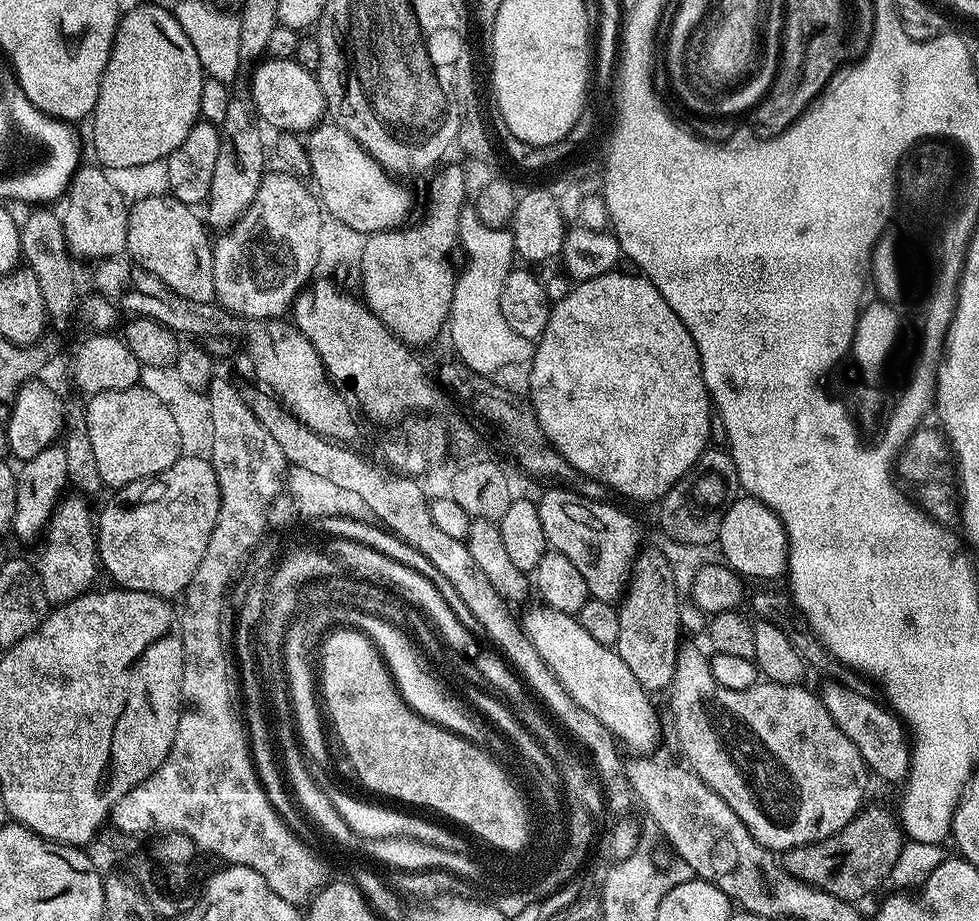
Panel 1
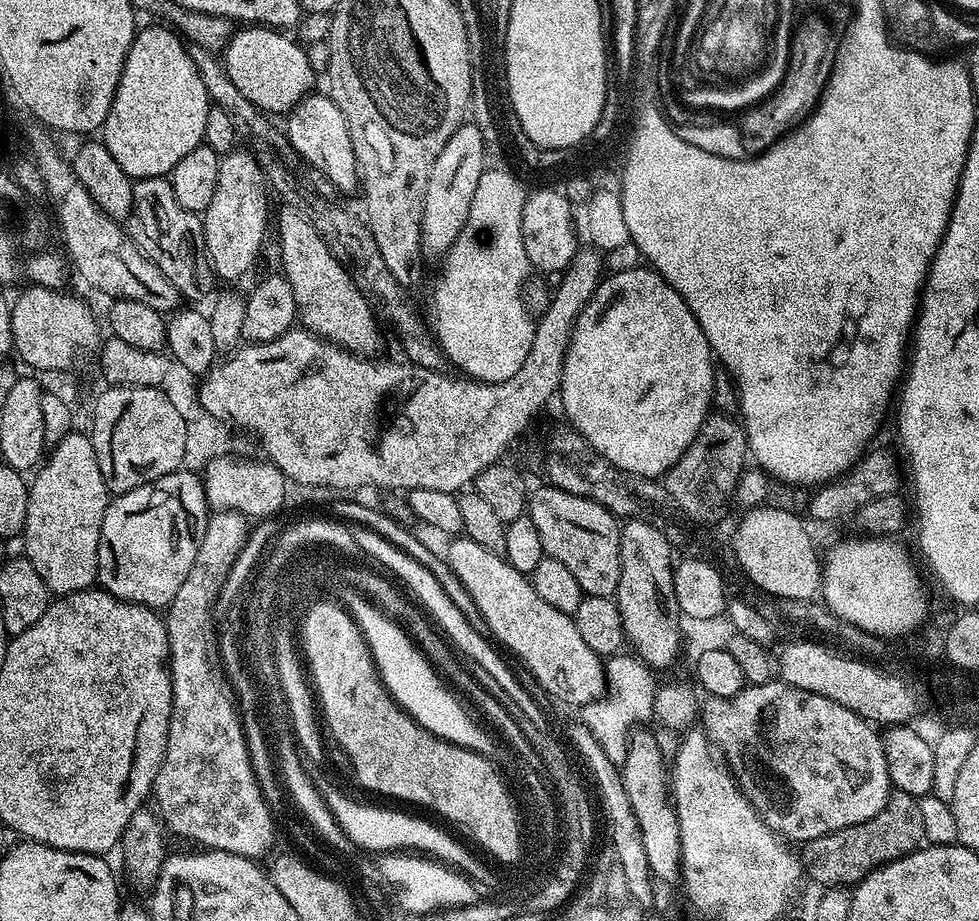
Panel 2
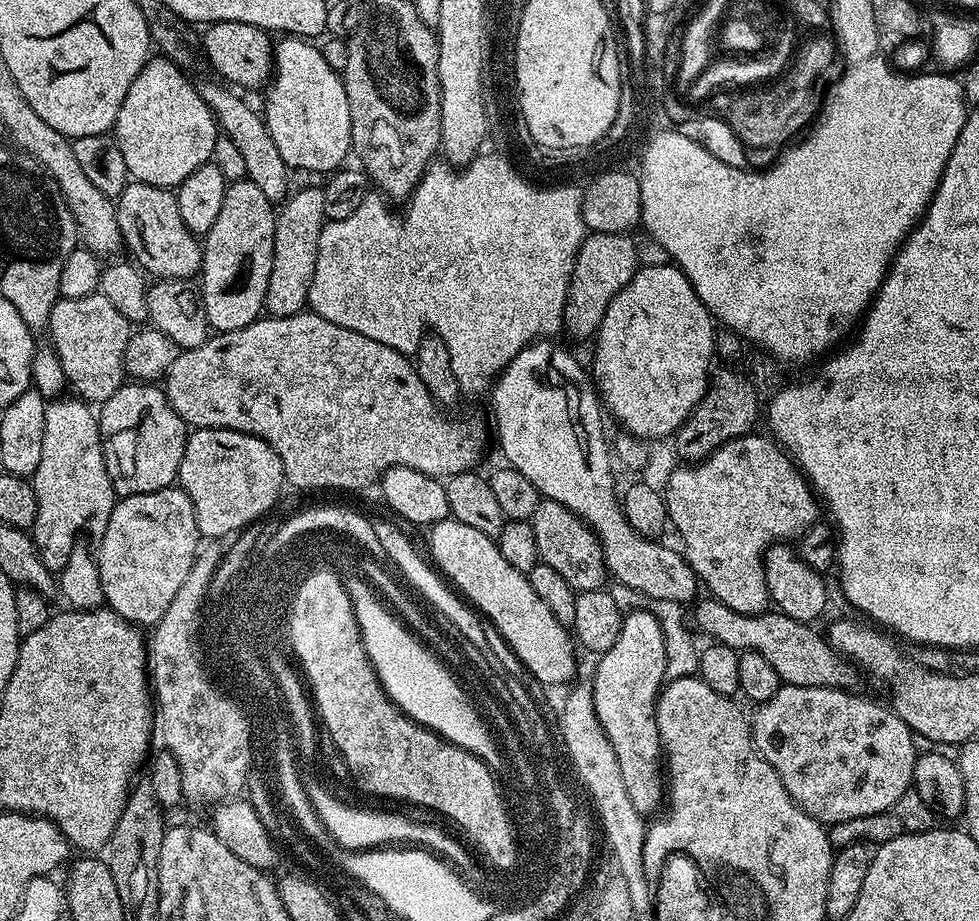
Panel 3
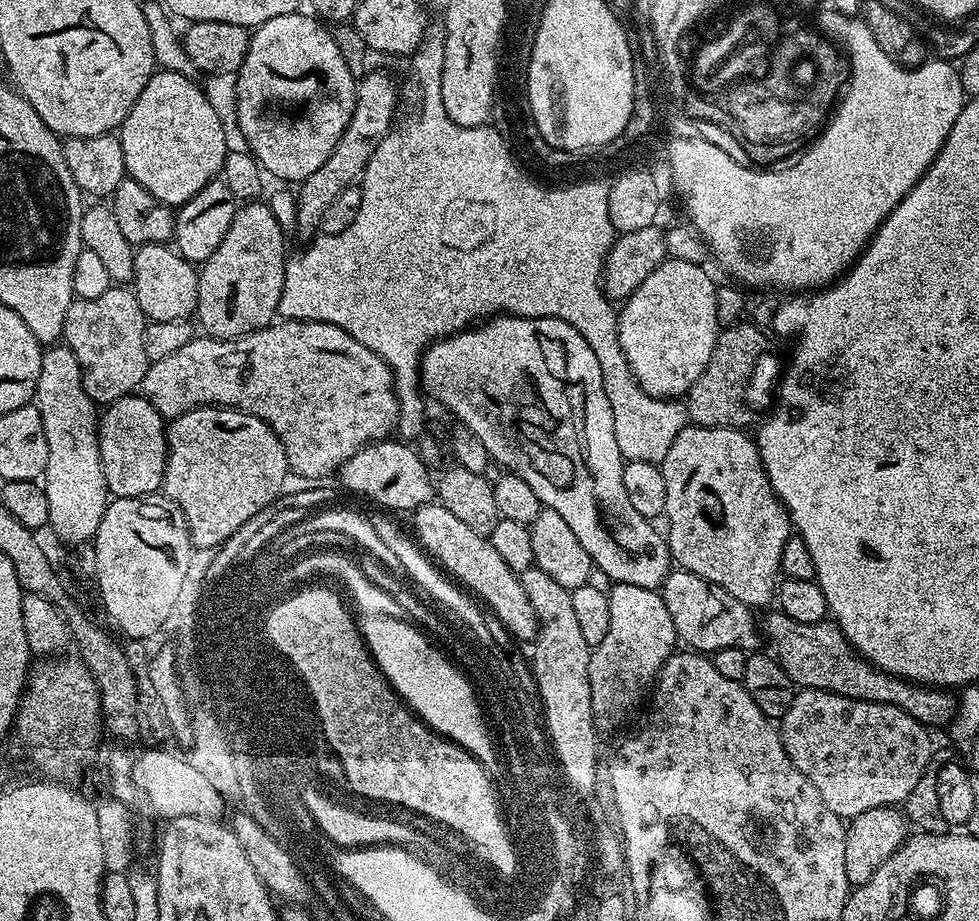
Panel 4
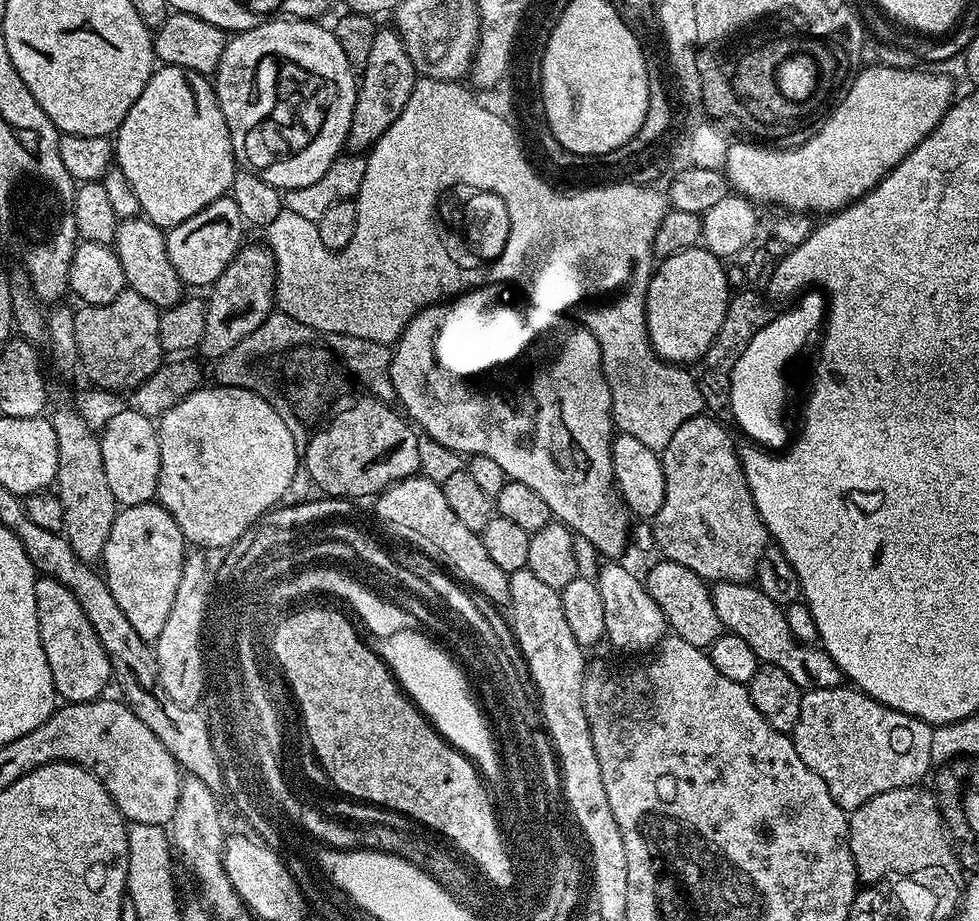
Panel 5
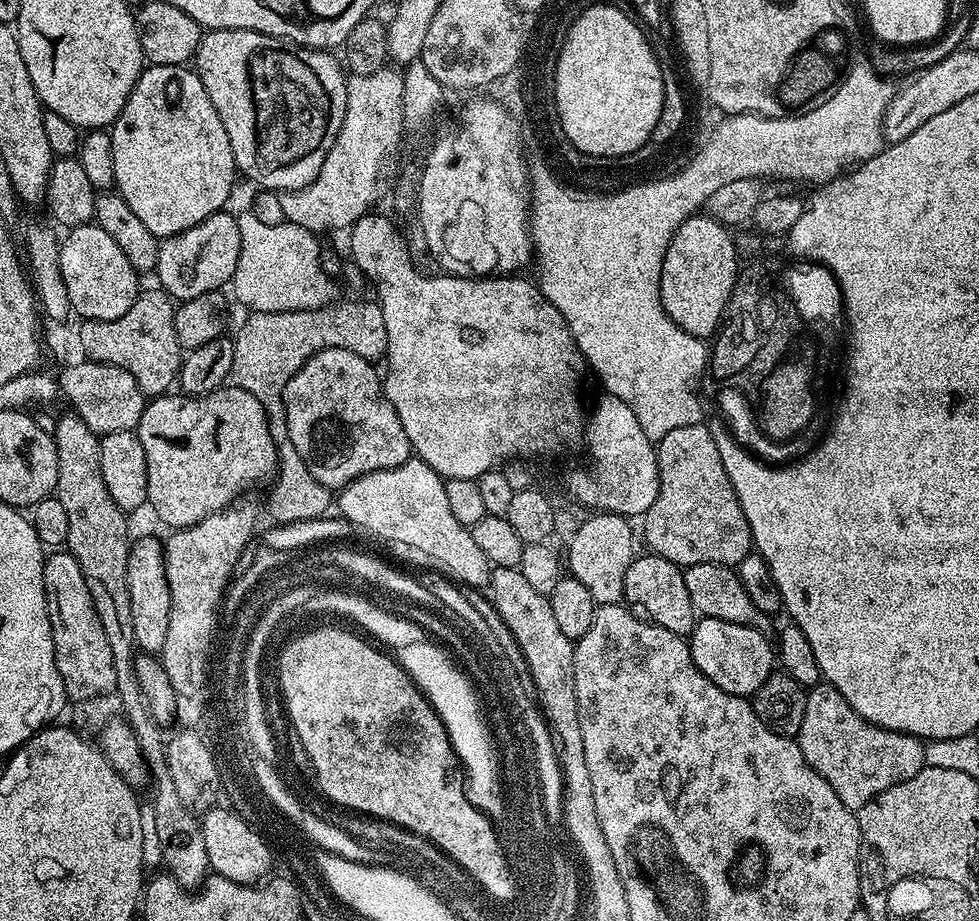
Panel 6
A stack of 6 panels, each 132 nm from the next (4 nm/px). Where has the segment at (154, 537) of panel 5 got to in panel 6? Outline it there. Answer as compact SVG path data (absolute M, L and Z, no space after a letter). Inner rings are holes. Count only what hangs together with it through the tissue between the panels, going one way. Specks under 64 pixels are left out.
M144 536L128 549L126 570L130 590L130 610L134 622L134 638L141 653L158 654L166 642L166 629L170 626L170 594L166 582L164 544L152 536Z

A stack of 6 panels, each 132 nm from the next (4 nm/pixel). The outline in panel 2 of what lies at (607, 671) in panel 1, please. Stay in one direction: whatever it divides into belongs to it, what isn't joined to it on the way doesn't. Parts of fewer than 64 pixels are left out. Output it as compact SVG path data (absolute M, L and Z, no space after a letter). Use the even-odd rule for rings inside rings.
M460 534L455 538L449 539L448 543L448 554L446 553L446 561L449 567L452 568L453 574L456 575L460 580L465 590L469 592L470 598L477 606L479 612L479 619L484 619L488 623L488 628L525 664L526 667L532 671L532 676L549 692L552 696L557 696L560 700L565 700L568 704L580 704L579 706L587 706L594 700L599 700L606 691L606 681L604 678L604 664L602 663L601 657L594 654L594 650L590 650L590 646L586 646L586 642L582 642L582 634L578 634L578 626L576 625L573 617L562 614L562 610L554 610L554 606L549 606L548 603L542 602L542 598L538 598L538 594L534 594L534 586L532 585L531 579L525 573L514 570L514 566L510 566L508 561L503 556L495 556L490 550L486 550L482 546L478 546L478 542L474 542L469 536Z

